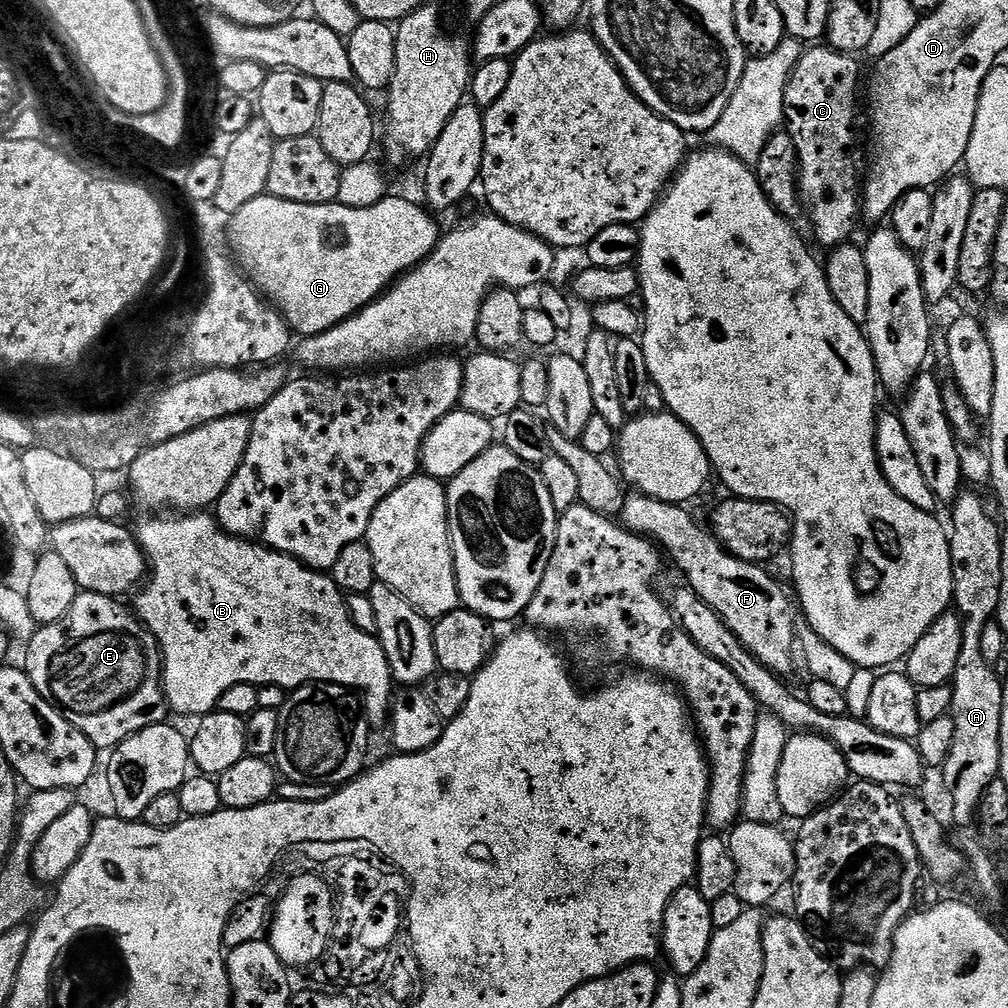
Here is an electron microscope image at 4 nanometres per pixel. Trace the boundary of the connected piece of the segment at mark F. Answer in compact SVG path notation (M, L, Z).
M625 495L624 527L651 538L688 575L687 587L697 593L721 617L745 647L772 673L788 678L792 672L792 651L798 648L798 621L792 617L794 600L767 572L768 568L740 561L720 544L707 527L696 524L687 507L667 504L658 498Z

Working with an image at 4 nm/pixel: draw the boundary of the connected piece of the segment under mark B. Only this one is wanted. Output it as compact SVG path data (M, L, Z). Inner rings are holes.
M201 510L191 514L164 514L159 518L152 518L156 520L144 520L137 528L134 528L134 535L136 540L140 544L140 549L144 551L144 556L148 559L148 575L146 577L146 583L135 593L136 604L134 603L134 611L139 616L141 622L147 626L156 636L156 641L160 643L160 654L162 657L162 683L164 685L164 698L168 701L169 709L173 713L176 712L180 716L193 716L193 718L199 718L201 716L207 716L209 712L213 711L219 705L222 694L226 694L226 690L230 690L230 686L235 684L254 684L257 686L263 686L265 684L277 684L278 687L291 690L294 688L300 688L303 684L337 684L343 688L350 688L355 690L362 697L362 707L364 715L368 717L368 723L373 729L380 728L389 723L390 720L390 705L392 703L392 697L394 695L394 681L392 679L392 671L388 665L388 659L386 654L382 650L379 639L376 636L366 634L362 630L358 630L358 626L354 626L354 622L350 618L348 613L348 601L345 593L340 591L339 586L332 581L331 575L328 572L318 572L315 568L308 568L302 562L298 562L292 556L287 556L281 552L274 551L273 548L267 548L264 544L258 544L251 540L241 540L239 536L231 536L229 532L224 531L217 522L215 515L209 514L207 511Z

